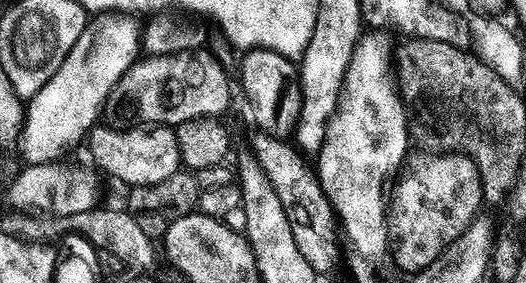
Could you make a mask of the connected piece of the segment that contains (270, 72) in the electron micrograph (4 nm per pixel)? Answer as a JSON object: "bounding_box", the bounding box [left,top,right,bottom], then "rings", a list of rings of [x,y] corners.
{"bounding_box":[238,49,305,139],"rings":[[[254,49],[243,54],[244,62],[240,65],[238,74],[239,83],[243,89],[243,96],[252,108],[252,117],[256,125],[261,129],[263,136],[268,139],[288,139],[297,132],[297,126],[305,109],[304,95],[301,89],[301,70],[297,62],[291,57],[283,57],[281,53],[275,53],[269,49]]]}

